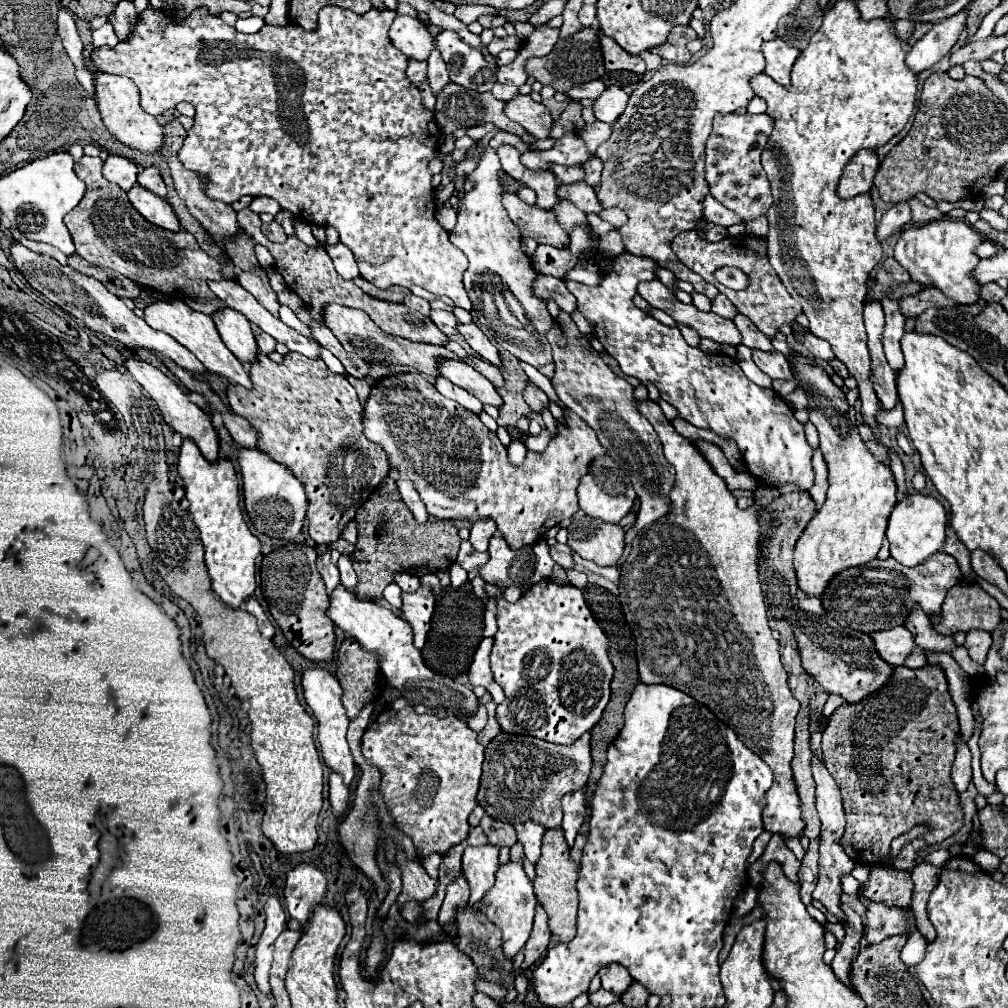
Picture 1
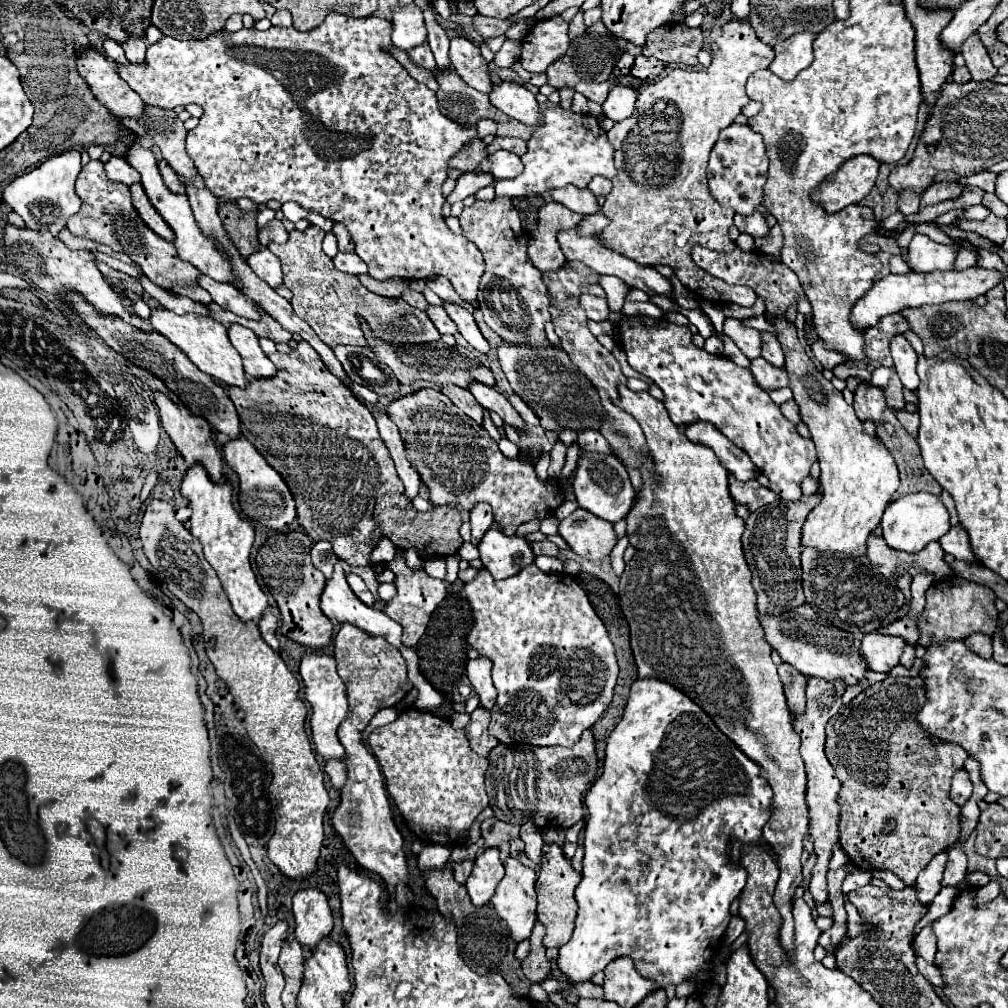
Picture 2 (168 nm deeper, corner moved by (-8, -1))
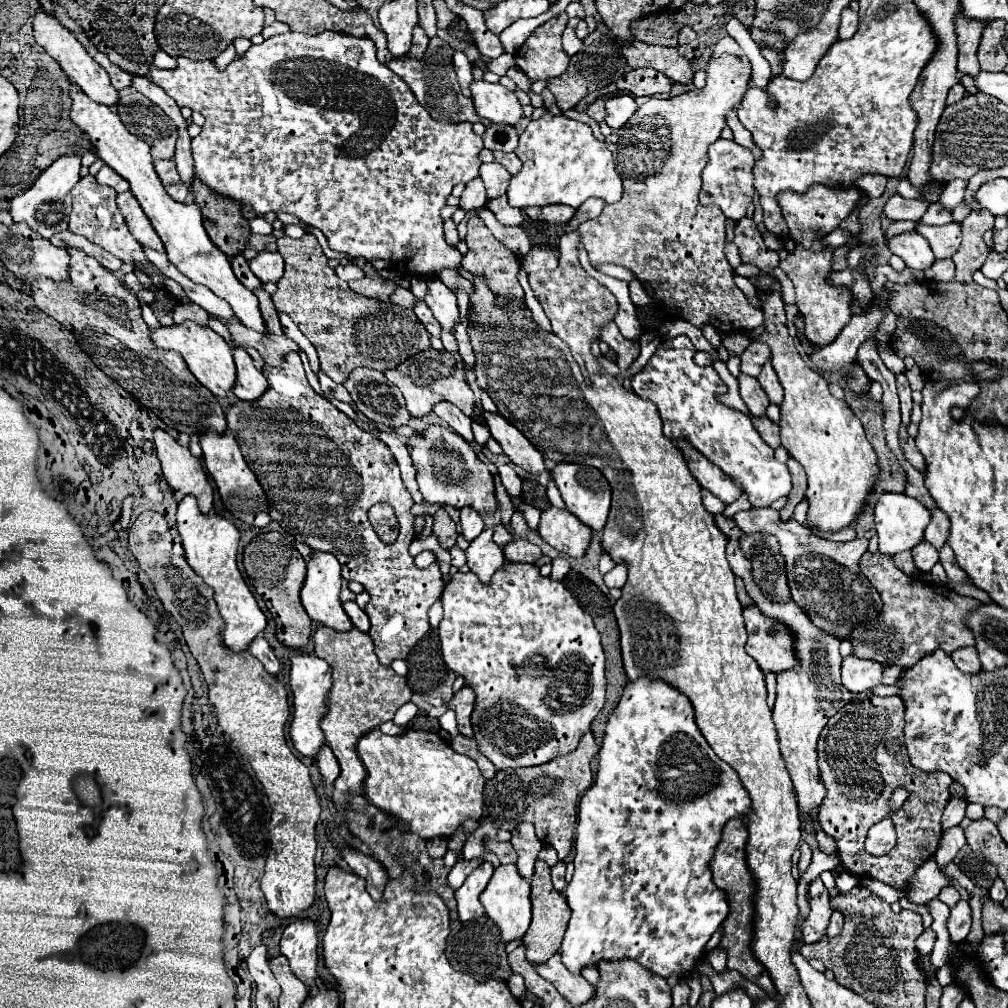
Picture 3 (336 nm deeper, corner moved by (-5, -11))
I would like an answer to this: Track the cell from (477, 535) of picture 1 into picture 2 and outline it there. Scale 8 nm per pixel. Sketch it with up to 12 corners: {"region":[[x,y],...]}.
{"region":[[490,505],[470,511],[472,543],[478,545],[494,525]]}

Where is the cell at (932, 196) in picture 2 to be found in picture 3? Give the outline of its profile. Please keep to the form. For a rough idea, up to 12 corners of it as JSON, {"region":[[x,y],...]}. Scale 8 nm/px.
{"region":[[967,179],[949,181],[939,203],[955,209],[965,197]]}

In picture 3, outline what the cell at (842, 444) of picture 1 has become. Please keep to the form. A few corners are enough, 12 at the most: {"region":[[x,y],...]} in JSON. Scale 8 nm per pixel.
{"region":[[757,293],[759,341],[785,389],[781,445],[807,473],[809,523],[851,525],[879,479],[849,405]]}

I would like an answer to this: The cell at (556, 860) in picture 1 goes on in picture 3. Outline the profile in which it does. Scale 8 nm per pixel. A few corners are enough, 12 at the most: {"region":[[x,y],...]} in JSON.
{"region":[[535,863],[527,961],[547,963],[561,947],[571,911],[553,891],[551,867]]}

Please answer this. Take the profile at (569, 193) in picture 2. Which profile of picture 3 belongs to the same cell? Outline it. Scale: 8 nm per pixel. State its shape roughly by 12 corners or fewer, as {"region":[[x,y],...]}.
{"region":[[567,205],[527,207],[535,221],[565,225],[575,215]]}

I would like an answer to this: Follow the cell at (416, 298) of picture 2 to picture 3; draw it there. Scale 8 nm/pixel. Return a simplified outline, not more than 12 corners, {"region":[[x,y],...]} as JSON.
{"region":[[397,287],[391,301],[401,307],[413,307],[415,295]]}

